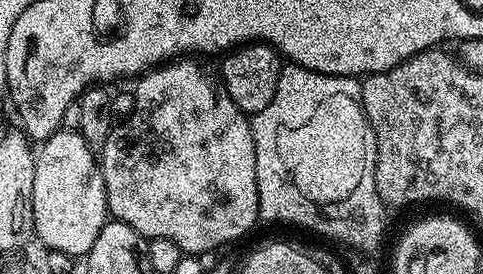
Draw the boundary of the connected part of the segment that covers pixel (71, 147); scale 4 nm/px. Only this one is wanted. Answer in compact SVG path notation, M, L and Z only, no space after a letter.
M61 128L41 142L34 162L36 179L32 183L32 207L37 240L55 253L85 258L108 220L106 188L95 150L87 145L81 133Z

